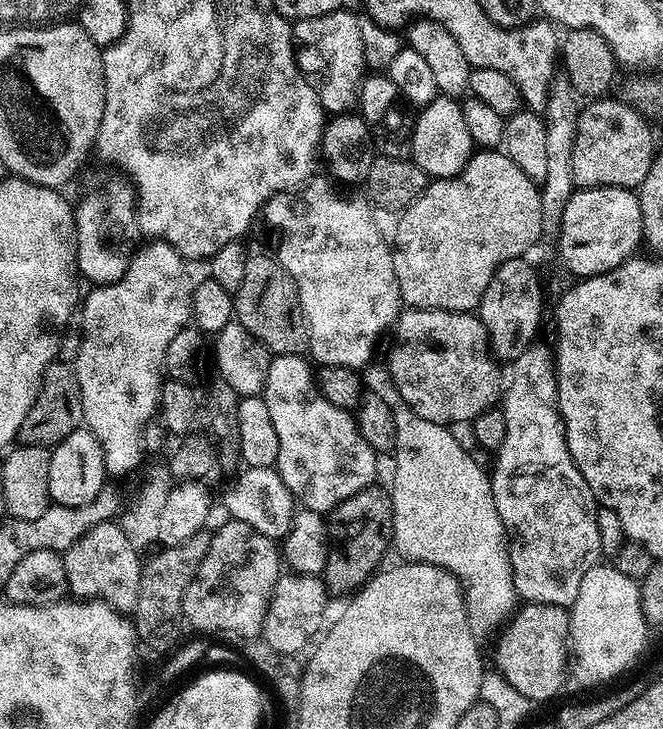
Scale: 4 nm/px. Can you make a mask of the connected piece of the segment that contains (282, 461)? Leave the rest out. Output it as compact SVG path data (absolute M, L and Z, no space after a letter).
M273 355L262 395L278 435L277 472L301 507L325 515L346 498L353 497L358 490L369 488L375 483L379 457L362 437L355 417L331 405L322 396L315 369L312 370L309 365L311 363L303 355Z

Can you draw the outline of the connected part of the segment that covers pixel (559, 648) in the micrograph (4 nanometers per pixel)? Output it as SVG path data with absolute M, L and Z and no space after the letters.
M528 602L507 621L496 648L496 664L518 694L527 700L552 700L564 688L564 679L570 676L570 612L550 602Z

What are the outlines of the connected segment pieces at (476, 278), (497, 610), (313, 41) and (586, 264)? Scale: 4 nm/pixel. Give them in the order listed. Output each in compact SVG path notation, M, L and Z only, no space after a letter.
M476 150L472 157L466 162L464 169L450 180L433 179L424 189L419 197L408 208L399 213L400 221L396 224L396 240L394 236L394 247L392 257L394 258L394 274L398 278L398 290L400 299L409 309L425 308L426 310L440 310L452 312L471 313L479 309L482 294L486 294L486 286L490 286L490 278L502 266L502 262L510 262L514 258L524 256L529 250L532 250L542 234L542 198L541 189L526 175L522 166L514 162L505 154L503 150Z
M368 365L363 369L362 379L367 393L381 399L394 414L396 465L392 468L392 488L390 487L394 548L404 555L401 557L405 561L413 564L433 564L444 568L460 581L468 605L468 620L477 633L492 632L496 627L499 629L517 611L518 597L508 553L510 537L505 532L502 518L498 518L498 510L494 506L489 473L452 437L451 427L438 422L426 422L426 418L420 418L406 404L385 365Z
M349 10L327 12L314 18L297 20L294 36L308 48L313 48L324 63L324 85L319 85L320 104L325 113L332 116L352 114L360 103L360 91L366 75L368 63L366 50L362 44L362 20Z
M582 188L572 193L566 210L563 211L558 260L573 272L573 277L597 276L629 259L635 253L632 251L638 246L641 247L643 235L640 197L633 189Z

